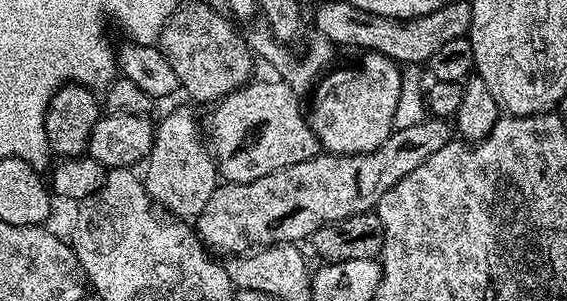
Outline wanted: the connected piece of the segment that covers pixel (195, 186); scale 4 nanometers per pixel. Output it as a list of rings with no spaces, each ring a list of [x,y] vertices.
[[[175,109],[163,122],[155,125],[155,138],[151,153],[145,162],[145,184],[147,193],[160,210],[176,219],[198,219],[209,203],[209,195],[220,184],[211,150],[204,134],[201,121],[187,109]]]

